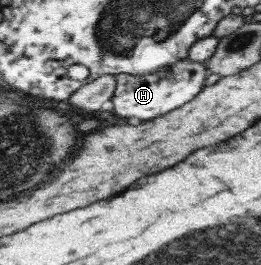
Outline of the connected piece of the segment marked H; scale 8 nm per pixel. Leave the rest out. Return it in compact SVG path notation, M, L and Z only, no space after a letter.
M187 57L151 74L118 74L117 89L112 98L112 104L115 104L113 110L121 118L135 116L139 120L151 120L155 116L167 114L169 110L189 102L203 88L208 73L205 62L191 62Z

